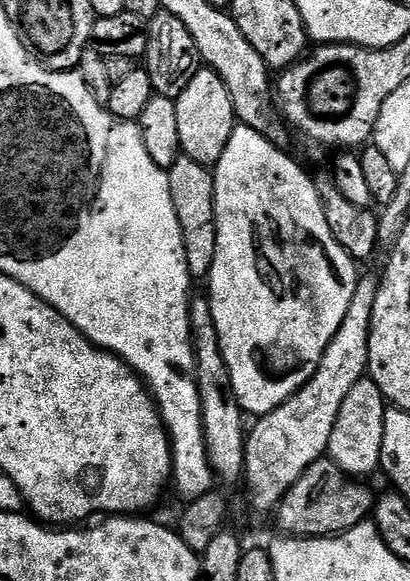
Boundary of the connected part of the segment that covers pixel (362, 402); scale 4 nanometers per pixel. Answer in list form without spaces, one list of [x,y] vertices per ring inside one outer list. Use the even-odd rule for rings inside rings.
[[[365,376],[348,390],[348,398],[344,398],[343,405],[336,417],[328,441],[327,453],[340,470],[351,478],[366,478],[375,471],[379,471],[382,463],[382,447],[384,446],[384,418],[388,401],[374,380]]]

